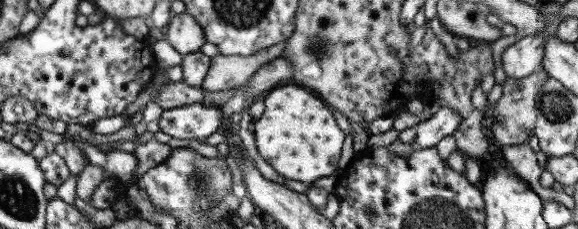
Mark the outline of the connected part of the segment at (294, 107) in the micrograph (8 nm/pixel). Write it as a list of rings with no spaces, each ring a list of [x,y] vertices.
[[[301,85],[278,86],[264,96],[264,113],[258,120],[254,120],[251,129],[254,133],[255,148],[260,157],[269,163],[285,179],[294,179],[311,185],[321,177],[328,177],[339,172],[338,160],[342,153],[342,143],[345,134],[334,121],[334,110],[328,107],[313,92]]]

